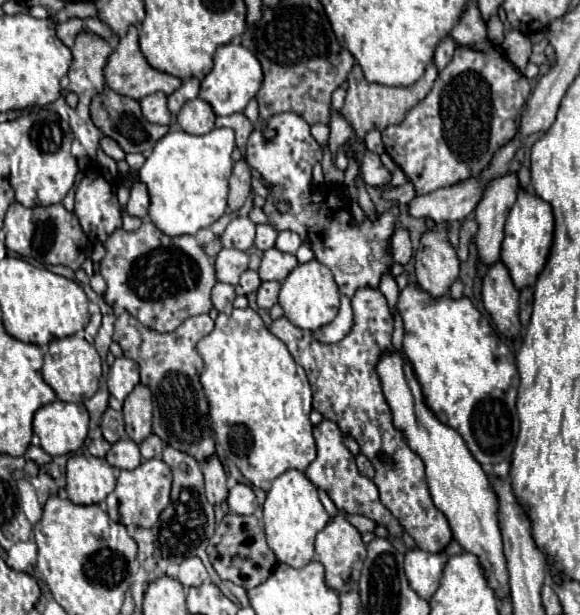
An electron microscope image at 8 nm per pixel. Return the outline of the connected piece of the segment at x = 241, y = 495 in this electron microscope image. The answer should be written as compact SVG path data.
M236 483L228 493L228 507L230 507L230 511L234 511L238 515L254 513L258 503L256 503L256 495L254 495L252 487L246 483Z

